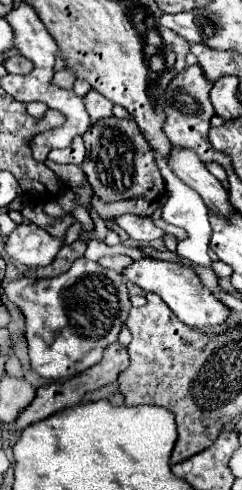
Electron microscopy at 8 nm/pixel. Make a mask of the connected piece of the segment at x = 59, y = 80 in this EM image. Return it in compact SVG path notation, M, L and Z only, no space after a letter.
M60 70L60 72L54 74L52 84L58 86L58 88L72 88L72 84L74 84L74 76L72 76L70 72L66 72L66 70Z

